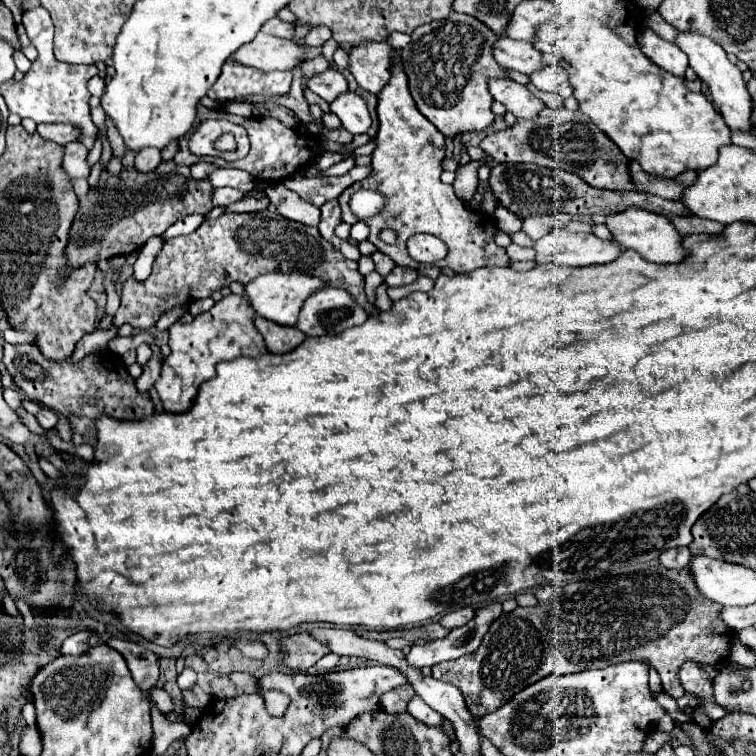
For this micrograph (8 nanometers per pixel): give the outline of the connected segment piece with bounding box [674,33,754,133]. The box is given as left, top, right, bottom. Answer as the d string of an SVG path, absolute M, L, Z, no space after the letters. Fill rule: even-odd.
M678 33L678 39L674 43L678 47L682 47L682 51L690 59L690 67L708 85L712 101L718 107L718 111L722 113L722 117L724 117L726 125L730 127L730 131L750 133L752 131L750 117L752 117L752 111L754 111L754 103L752 103L752 97L750 97L750 93L746 89L746 83L742 79L742 71L734 63L728 61L726 51L722 51L722 47L718 47L718 43L714 43L712 39L706 39L706 37L700 37L700 35L682 35L682 33Z

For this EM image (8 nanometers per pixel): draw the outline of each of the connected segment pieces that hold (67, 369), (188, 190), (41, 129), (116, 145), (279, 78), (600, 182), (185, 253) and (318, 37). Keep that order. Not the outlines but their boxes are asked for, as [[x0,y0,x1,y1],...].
[[2,343,154,445],[60,161,214,279],[38,123,82,143],[106,117,126,159],[210,59,290,99],[480,107,634,191],[114,211,372,329],[306,27,332,47]]

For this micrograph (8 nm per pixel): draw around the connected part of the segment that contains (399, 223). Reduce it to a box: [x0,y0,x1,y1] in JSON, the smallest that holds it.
[338,65,510,273]

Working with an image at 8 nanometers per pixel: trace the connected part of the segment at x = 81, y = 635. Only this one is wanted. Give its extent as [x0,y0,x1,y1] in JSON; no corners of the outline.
[60,631,102,655]

